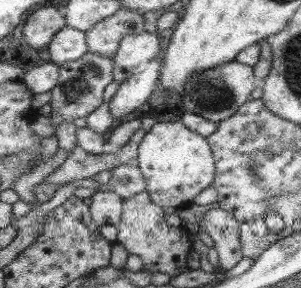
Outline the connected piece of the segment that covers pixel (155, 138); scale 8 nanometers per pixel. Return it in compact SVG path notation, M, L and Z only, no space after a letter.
M159 120L138 147L137 165L145 177L146 191L161 208L175 210L189 204L216 178L216 158L203 135L188 130L181 121Z

